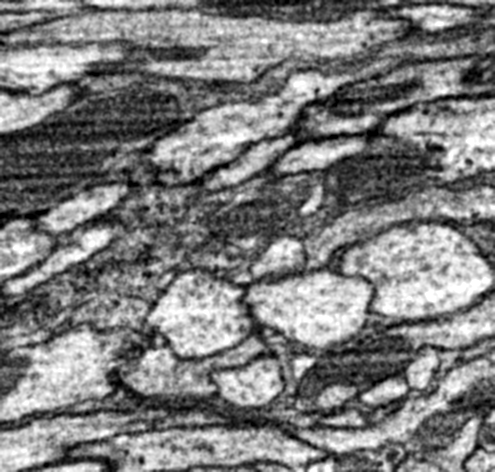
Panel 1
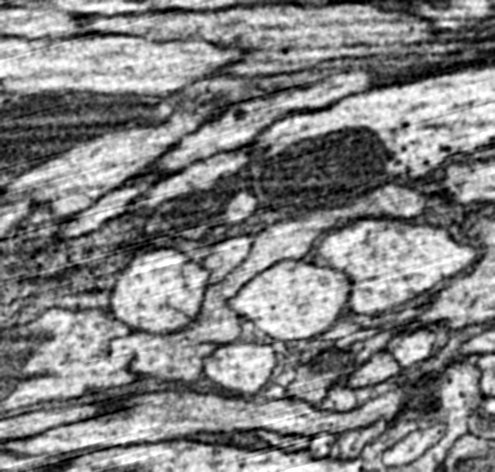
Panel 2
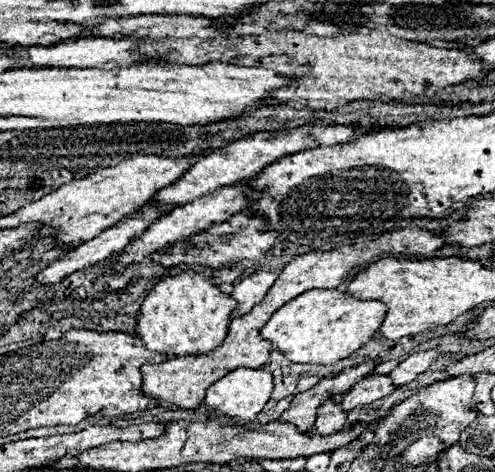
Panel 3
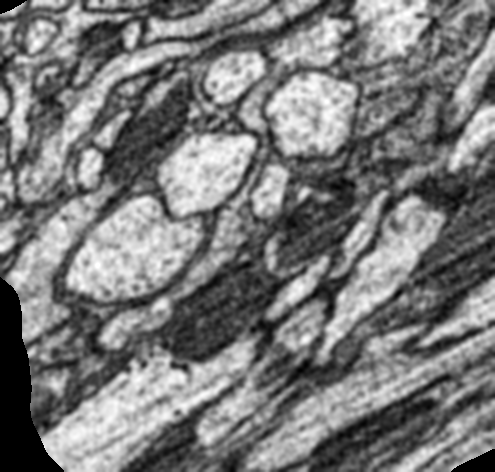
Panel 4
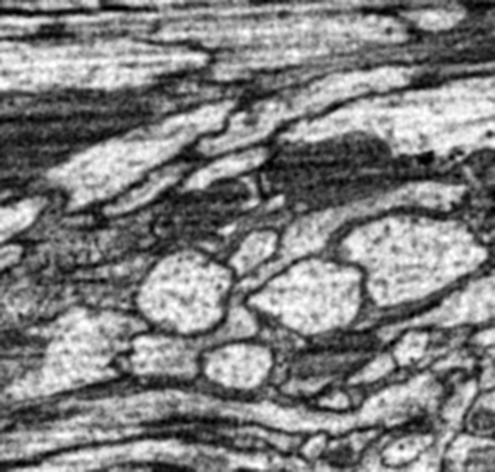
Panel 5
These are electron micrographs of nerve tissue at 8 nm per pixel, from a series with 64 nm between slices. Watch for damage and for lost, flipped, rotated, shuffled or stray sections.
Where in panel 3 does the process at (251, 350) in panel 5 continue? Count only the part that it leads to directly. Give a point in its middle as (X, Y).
(244, 393)

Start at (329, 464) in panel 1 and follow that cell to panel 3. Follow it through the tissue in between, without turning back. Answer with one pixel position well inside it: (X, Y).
(318, 465)

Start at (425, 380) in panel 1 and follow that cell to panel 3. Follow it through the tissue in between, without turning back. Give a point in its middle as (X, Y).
(408, 371)

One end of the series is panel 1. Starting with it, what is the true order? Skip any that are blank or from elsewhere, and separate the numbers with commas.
1, 4, 5, 2, 3

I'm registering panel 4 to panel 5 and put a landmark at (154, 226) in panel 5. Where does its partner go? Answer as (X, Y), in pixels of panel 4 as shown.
(354, 184)

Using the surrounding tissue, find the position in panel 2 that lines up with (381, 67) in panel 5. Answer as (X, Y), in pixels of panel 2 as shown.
(380, 64)

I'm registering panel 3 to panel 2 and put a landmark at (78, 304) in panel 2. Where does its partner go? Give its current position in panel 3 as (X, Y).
(102, 326)

